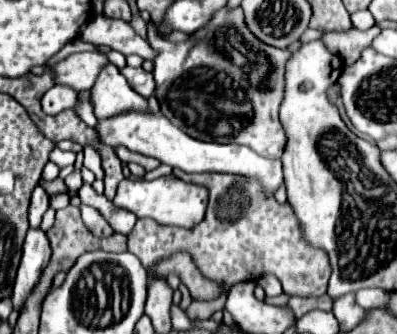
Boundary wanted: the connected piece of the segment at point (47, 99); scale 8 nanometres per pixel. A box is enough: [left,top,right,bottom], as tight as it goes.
[43,84,97,126]

